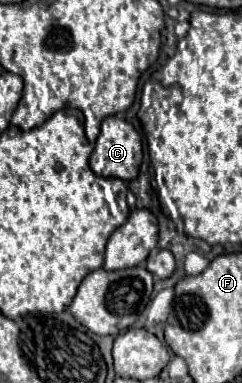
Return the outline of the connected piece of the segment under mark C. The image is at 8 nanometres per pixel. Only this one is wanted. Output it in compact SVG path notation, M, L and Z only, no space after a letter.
M108 116L102 122L100 136L90 156L94 174L130 182L138 176L142 158L141 134L130 122L118 116Z

